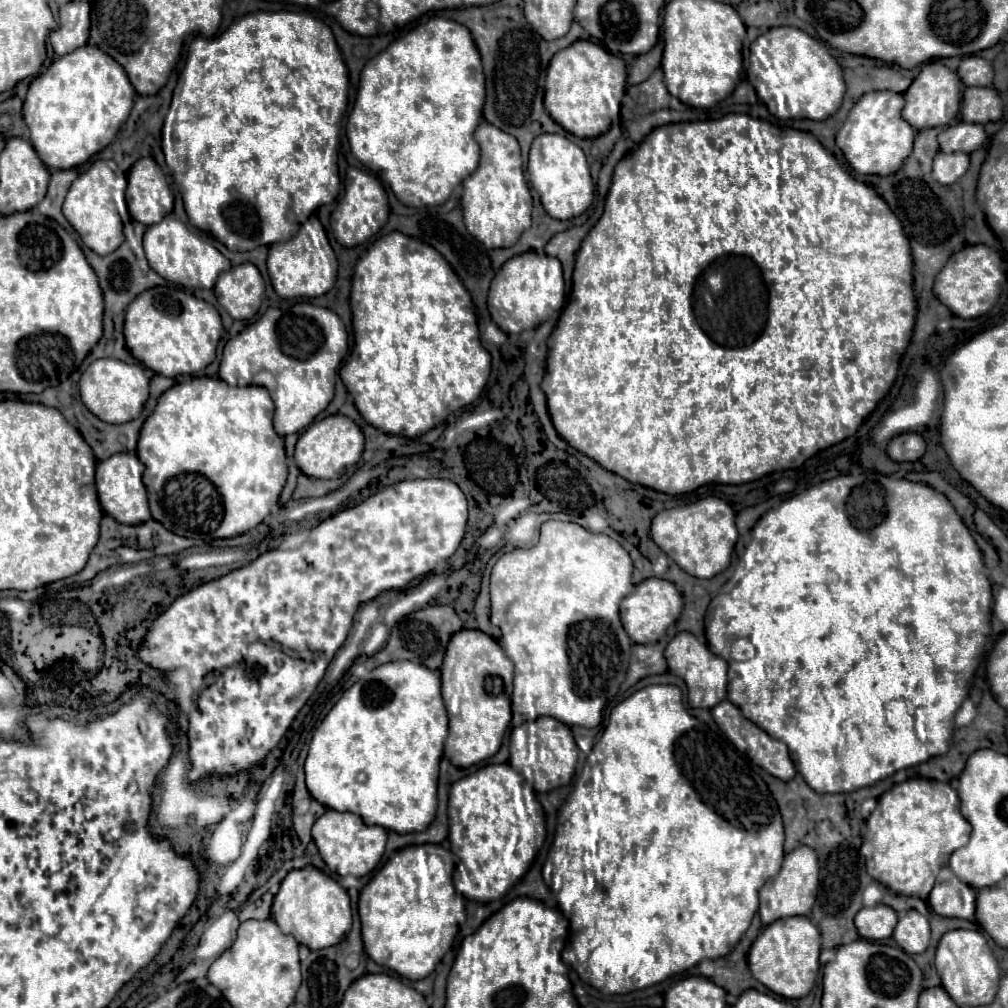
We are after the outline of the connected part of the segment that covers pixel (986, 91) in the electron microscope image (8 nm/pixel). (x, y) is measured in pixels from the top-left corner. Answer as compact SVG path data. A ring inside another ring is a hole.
M965 88L961 116L965 122L995 122L1003 116L1003 102L995 88Z

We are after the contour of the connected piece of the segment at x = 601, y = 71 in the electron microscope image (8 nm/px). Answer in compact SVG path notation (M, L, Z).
M577 40L551 58L545 78L545 110L569 134L577 138L597 138L615 122L619 102L625 94L625 82L627 66L619 56L613 56L589 40Z

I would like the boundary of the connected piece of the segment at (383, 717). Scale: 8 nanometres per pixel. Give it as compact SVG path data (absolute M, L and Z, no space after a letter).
M417 662L381 664L343 692L339 702L315 730L305 760L307 790L317 802L337 812L351 812L367 826L383 826L397 834L423 832L437 812L437 776L447 738L447 710L441 696L441 673Z

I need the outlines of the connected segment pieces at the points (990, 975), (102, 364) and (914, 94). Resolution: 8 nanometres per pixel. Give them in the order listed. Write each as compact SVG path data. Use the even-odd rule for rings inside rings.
M951 930L951 932L943 934L943 938L939 940L936 948L935 968L943 982L941 986L947 990L947 994L951 994L951 998L955 998L957 1006L983 1006L983 1004L993 1002L993 998L997 994L1001 972L999 972L999 964L997 964L995 956L981 932Z
M101 358L101 360L91 362L85 374L81 376L79 392L81 392L83 404L99 420L109 422L109 424L125 424L125 422L135 420L141 414L143 404L149 398L149 380L143 368L137 364L127 364L115 358Z
M931 62L921 68L913 84L903 92L905 108L903 108L903 120L909 122L915 130L933 128L933 126L947 126L951 120L955 120L959 112L961 102L961 82L959 76L943 66L941 62Z

